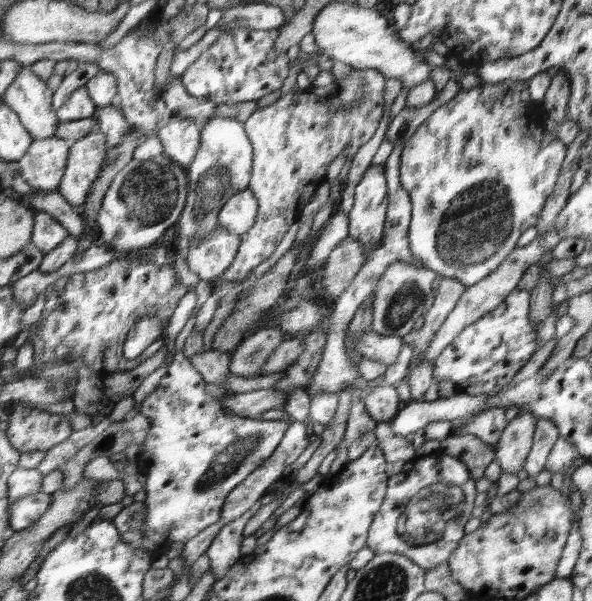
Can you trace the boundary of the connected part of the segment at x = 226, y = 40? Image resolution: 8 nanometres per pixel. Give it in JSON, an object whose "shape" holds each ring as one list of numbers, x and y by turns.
{"shape":[[242,26,232,30,222,31,220,38,196,62,190,64,181,76,182,84,190,96,204,97,214,104,237,104,248,100,260,100,262,96,272,98,272,92,279,90,282,82,290,72,290,58,288,53,276,54,274,43,277,42,279,29,273,30,246,30]]}

